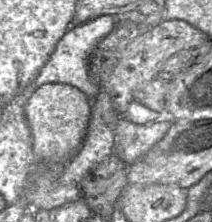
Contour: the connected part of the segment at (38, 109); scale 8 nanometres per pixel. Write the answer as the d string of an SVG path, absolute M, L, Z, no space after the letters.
M45 84L37 87L27 100L25 117L31 129L35 163L29 181L45 164L66 164L80 149L90 122L91 101L68 84Z

